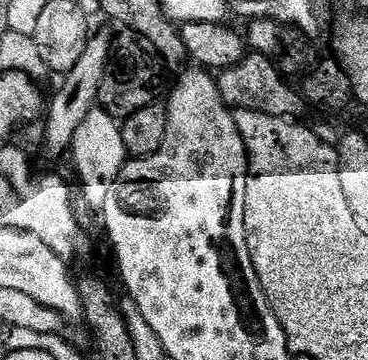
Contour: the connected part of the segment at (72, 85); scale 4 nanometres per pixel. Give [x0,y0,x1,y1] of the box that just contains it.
[45,33,112,154]

